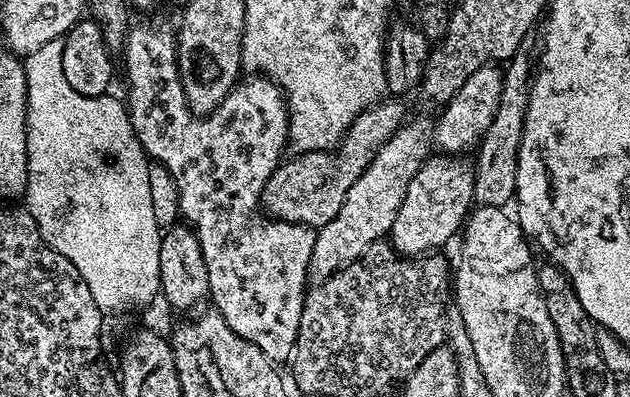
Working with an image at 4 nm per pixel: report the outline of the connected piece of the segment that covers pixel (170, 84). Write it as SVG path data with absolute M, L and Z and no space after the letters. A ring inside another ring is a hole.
M150 19L147 23L135 22L130 30L126 32L126 95L124 102L127 111L130 113L130 124L140 141L140 145L146 150L147 156L155 164L165 167L171 175L176 188L176 207L181 218L189 226L198 232L200 249L204 253L204 265L208 265L208 285L210 286L209 298L214 299L213 306L228 321L228 325L237 335L244 337L244 341L252 341L260 353L264 353L271 361L278 359L289 360L294 353L294 342L298 340L298 330L300 329L300 317L302 316L302 301L308 291L308 272L310 269L310 258L314 248L315 228L306 227L303 223L283 223L281 219L271 219L260 210L260 200L264 193L264 187L268 177L277 169L279 163L283 162L284 154L282 150L287 150L290 138L290 113L286 110L286 100L282 90L270 79L265 77L246 77L241 80L224 97L224 101L211 115L197 116L190 110L188 101L184 97L184 91L180 85L180 73L178 72L178 40L175 28L170 28L170 23L166 19Z

